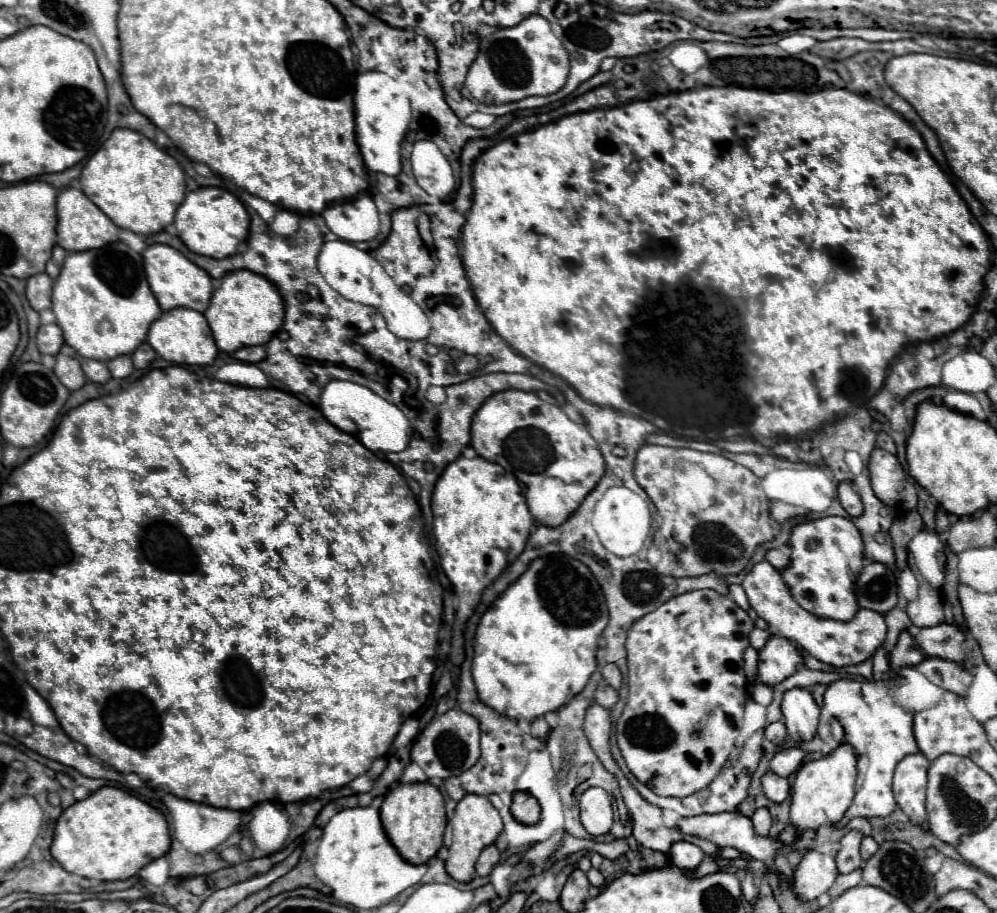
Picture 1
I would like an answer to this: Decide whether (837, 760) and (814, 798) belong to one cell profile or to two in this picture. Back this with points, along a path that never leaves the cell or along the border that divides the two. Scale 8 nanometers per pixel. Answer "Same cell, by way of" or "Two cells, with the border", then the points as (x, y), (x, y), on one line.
Same cell, by way of (832, 783)

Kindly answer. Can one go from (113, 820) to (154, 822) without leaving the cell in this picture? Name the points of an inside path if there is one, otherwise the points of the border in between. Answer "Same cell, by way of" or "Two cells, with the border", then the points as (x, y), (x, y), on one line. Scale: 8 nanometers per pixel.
Same cell, by way of (137, 826)

